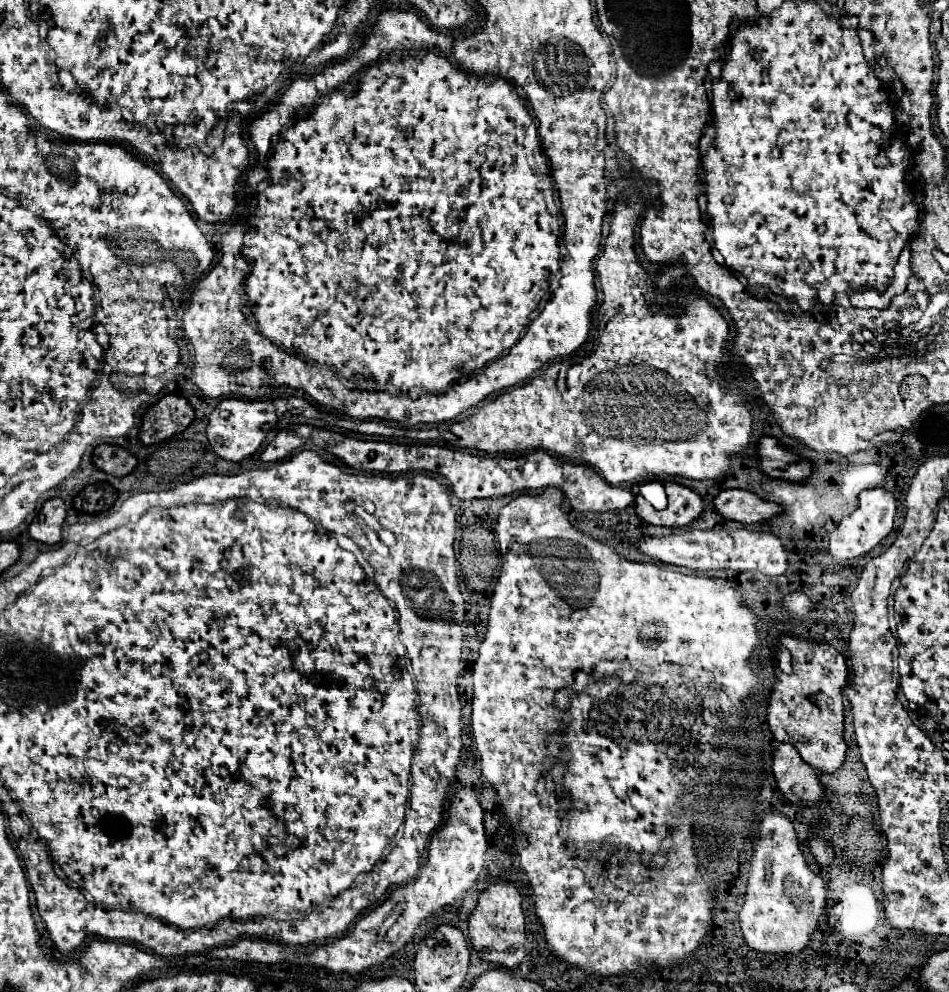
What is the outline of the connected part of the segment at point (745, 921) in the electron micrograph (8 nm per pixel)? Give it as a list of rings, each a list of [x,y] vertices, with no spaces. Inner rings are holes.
[[[776,809],[766,811],[760,821],[758,839],[754,841],[754,855],[750,863],[746,897],[740,909],[740,927],[746,943],[752,949],[758,949],[760,953],[786,953],[786,955],[798,953],[808,945],[810,933],[820,929],[824,919],[826,919],[826,887],[822,877],[814,873],[806,863],[806,857],[804,857],[804,851],[800,849],[800,841],[796,837],[796,829],[792,821]]]

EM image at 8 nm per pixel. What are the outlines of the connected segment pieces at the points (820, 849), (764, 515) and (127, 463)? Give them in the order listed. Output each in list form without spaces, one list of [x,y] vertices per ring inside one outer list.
[[[810,837],[808,843],[810,843],[810,851],[812,851],[814,859],[816,859],[822,867],[832,865],[832,861],[834,861],[834,849],[832,849],[828,843],[824,843],[824,841],[816,839],[816,837]]]
[[[726,489],[714,497],[714,511],[724,519],[738,521],[744,525],[754,525],[768,521],[776,513],[780,513],[780,505],[768,503],[758,495],[744,489]]]
[[[98,445],[92,453],[92,463],[96,469],[114,475],[114,477],[126,477],[136,467],[136,457],[130,455],[130,451],[118,447],[118,445]]]

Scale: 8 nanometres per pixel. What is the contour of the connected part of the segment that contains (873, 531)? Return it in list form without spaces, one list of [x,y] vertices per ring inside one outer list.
[[[866,489],[858,495],[858,501],[860,501],[858,509],[846,515],[838,523],[838,527],[828,535],[828,555],[838,563],[868,553],[892,531],[892,525],[894,525],[896,499],[892,493],[888,493],[886,489]]]

